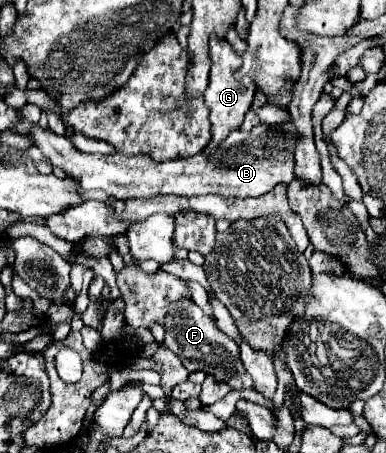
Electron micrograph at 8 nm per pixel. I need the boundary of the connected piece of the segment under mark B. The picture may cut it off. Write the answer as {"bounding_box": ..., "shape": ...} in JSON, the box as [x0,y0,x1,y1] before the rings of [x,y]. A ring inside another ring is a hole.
{"bounding_box":[30,123,298,199],"shape":[[[292,123],[282,125],[256,125],[250,133],[234,131],[230,133],[218,149],[212,153],[198,153],[186,159],[174,159],[158,163],[146,155],[88,155],[80,153],[66,141],[64,135],[56,135],[50,129],[40,129],[38,125],[30,131],[36,147],[60,167],[66,177],[80,181],[84,189],[102,189],[114,199],[140,199],[158,195],[220,195],[220,197],[254,197],[264,195],[278,183],[290,183],[294,179],[294,145],[298,135]]]}

